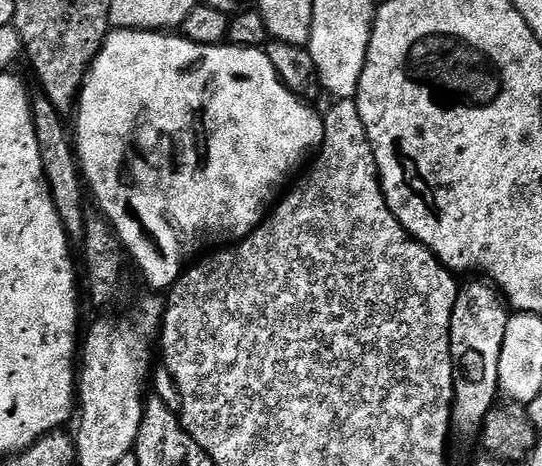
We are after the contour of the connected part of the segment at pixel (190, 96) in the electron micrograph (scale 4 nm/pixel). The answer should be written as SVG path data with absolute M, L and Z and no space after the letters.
M113 29L105 38L102 48L96 54L92 65L88 67L83 86L80 87L78 101L74 106L76 123L71 123L70 130L74 135L74 149L76 161L80 164L80 173L91 197L93 194L97 204L100 205L99 213L115 228L127 257L131 261L132 258L136 261L137 268L144 273L144 278L152 285L149 287L153 291L167 291L178 281L186 266L184 253L191 246L200 250L203 246L235 244L240 239L248 237L261 221L268 217L281 193L280 186L287 187L288 177L304 161L307 163L310 155L319 151L324 142L324 119L321 111L311 110L304 102L307 101L303 97L293 94L284 87L278 72L274 72L274 64L270 64L263 49L242 48L231 44L203 46L194 44L179 33L158 30Z

